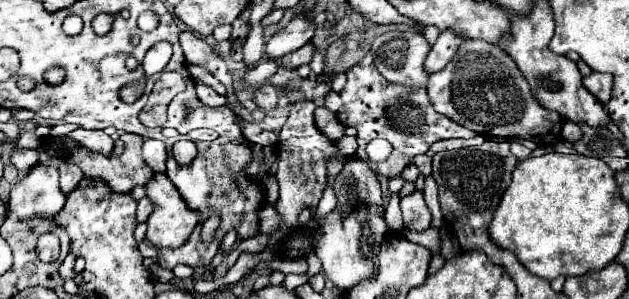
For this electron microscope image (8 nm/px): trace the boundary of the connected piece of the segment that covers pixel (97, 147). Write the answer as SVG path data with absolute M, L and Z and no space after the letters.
M78 128L74 132L68 134L72 140L76 140L80 146L86 146L88 150L94 150L102 154L110 154L112 148L114 148L114 140L102 130L84 130L84 128Z

